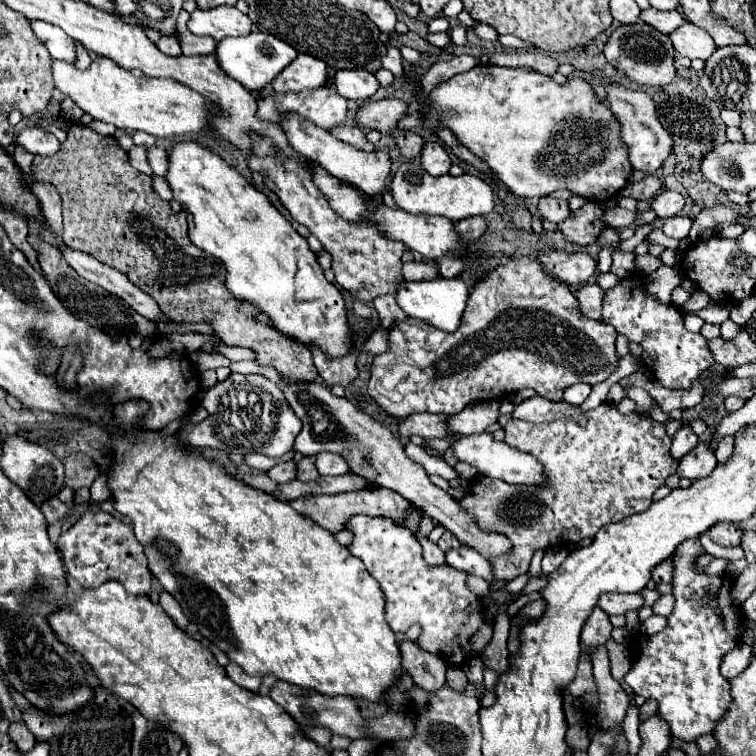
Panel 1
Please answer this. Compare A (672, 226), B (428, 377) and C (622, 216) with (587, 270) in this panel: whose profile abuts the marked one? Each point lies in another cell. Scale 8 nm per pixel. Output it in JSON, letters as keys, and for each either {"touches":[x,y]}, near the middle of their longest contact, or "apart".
{"A":"apart","B":{"touches":[560,280]},"C":"apart"}

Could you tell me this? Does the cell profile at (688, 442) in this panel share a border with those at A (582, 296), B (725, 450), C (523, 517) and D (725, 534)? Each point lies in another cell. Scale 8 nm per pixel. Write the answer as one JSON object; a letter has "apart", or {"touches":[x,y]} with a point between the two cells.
{"A":"apart","B":"apart","C":{"touches":[671,453]},"D":"apart"}

